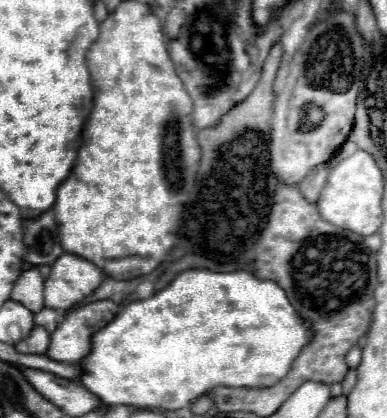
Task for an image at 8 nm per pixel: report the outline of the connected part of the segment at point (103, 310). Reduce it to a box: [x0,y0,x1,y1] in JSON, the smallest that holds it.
[46,300,118,364]

